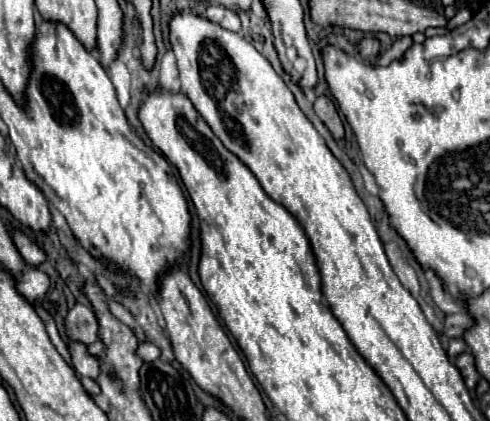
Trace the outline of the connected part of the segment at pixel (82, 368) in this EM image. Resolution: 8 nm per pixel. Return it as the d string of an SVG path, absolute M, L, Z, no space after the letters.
M68 341L68 351L72 357L72 365L78 375L96 379L100 375L100 357L90 355L88 347L80 341Z

